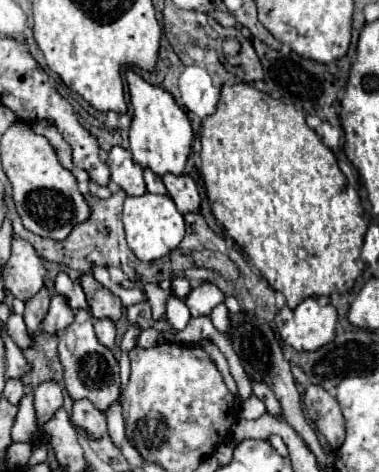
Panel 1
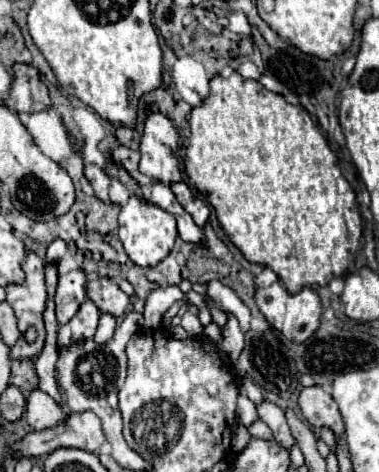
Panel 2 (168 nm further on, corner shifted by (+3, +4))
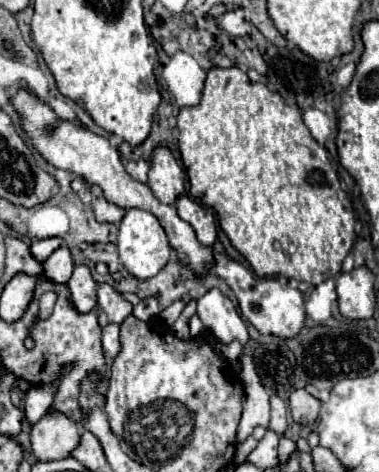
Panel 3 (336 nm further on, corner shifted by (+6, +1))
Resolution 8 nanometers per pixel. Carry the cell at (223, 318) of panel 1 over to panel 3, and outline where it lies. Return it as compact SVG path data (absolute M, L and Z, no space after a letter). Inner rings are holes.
M242 354L240 360L244 364L240 380L242 380L244 390L246 390L246 400L244 400L244 414L242 414L242 420L240 420L240 426L238 426L238 442L246 440L246 436L250 436L256 426L266 428L268 422L270 422L268 392L264 390L264 386L258 380L252 358Z

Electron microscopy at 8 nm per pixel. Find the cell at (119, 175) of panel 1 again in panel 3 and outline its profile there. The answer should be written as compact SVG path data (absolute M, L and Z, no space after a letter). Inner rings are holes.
M136 160L136 162L126 164L126 172L138 182L148 180L148 170L150 170L150 162L146 162L146 160Z

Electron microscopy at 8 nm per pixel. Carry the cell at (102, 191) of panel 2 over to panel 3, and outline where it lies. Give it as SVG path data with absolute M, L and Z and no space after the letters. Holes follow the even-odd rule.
M92 188L92 196L94 196L92 210L94 210L94 216L96 216L98 222L110 222L110 224L120 224L122 222L124 214L126 214L124 208L116 206L116 204L110 204L104 198L104 194L102 194L100 188Z

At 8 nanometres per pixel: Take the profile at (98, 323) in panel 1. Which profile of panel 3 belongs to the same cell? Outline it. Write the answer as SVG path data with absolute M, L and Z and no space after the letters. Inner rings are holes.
M108 324L102 330L102 346L104 346L104 356L114 360L120 352L120 326L118 324Z

